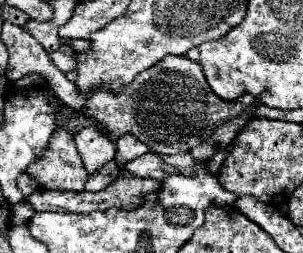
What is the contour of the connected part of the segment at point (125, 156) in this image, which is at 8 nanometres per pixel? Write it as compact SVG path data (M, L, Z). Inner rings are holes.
M125 134L125 136L120 137L116 141L116 148L114 160L118 166L137 158L137 156L141 156L139 152L143 152L143 154L149 152L149 148L141 140L131 136L131 134Z

